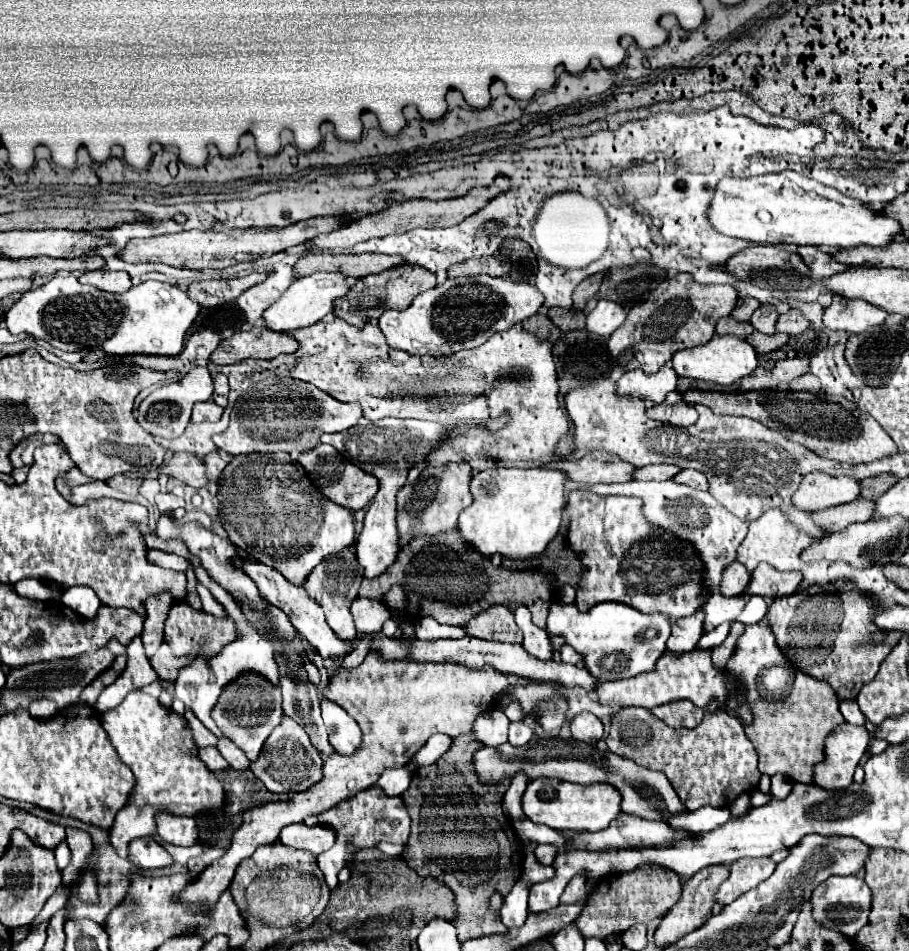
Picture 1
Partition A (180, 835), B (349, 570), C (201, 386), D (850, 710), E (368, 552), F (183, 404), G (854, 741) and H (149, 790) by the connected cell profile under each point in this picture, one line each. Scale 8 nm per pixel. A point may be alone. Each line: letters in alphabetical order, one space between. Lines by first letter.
A
B
C F
D
E
G
H

